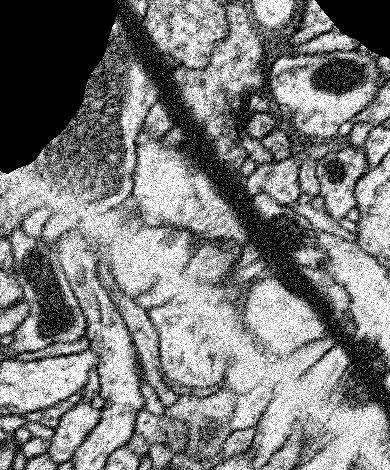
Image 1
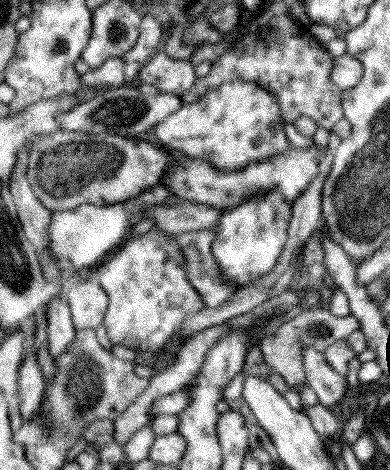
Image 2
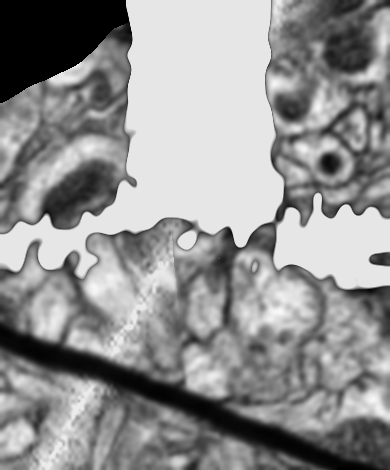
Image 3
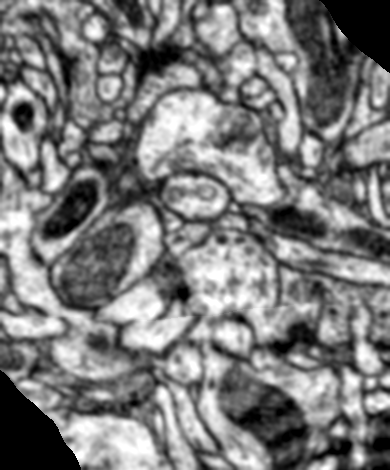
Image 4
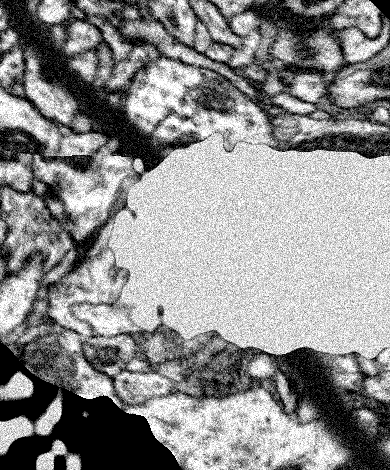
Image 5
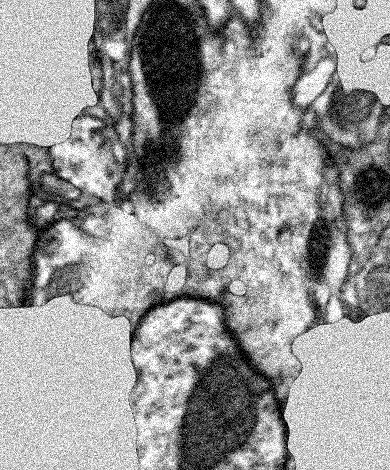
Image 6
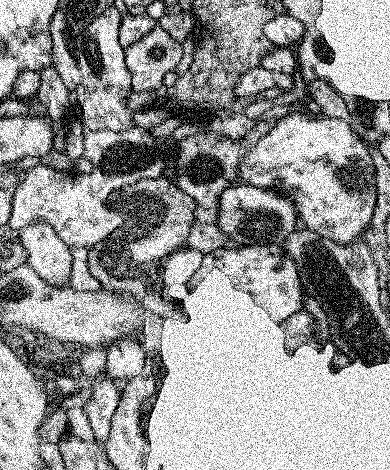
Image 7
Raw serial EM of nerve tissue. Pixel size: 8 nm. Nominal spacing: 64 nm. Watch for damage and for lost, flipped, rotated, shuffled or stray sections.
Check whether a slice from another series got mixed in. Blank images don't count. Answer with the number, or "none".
6

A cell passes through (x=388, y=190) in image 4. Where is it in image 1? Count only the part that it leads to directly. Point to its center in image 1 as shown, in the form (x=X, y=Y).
(x=4, y=290)

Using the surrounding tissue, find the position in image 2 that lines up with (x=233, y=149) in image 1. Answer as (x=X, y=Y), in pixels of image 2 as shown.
(x=231, y=55)

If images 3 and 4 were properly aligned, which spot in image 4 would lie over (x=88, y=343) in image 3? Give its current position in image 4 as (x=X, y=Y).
(x=199, y=293)

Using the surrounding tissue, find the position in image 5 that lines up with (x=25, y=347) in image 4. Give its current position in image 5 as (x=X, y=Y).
(x=113, y=343)

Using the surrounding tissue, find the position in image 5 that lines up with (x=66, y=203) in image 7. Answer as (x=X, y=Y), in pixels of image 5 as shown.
(x=103, y=277)

